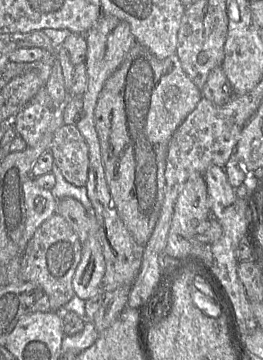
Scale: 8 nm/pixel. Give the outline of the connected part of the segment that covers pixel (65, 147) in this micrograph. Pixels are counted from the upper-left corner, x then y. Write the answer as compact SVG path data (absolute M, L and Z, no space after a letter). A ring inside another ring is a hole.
M63 124L53 136L49 152L64 178L71 184L86 186L89 149L75 125Z

